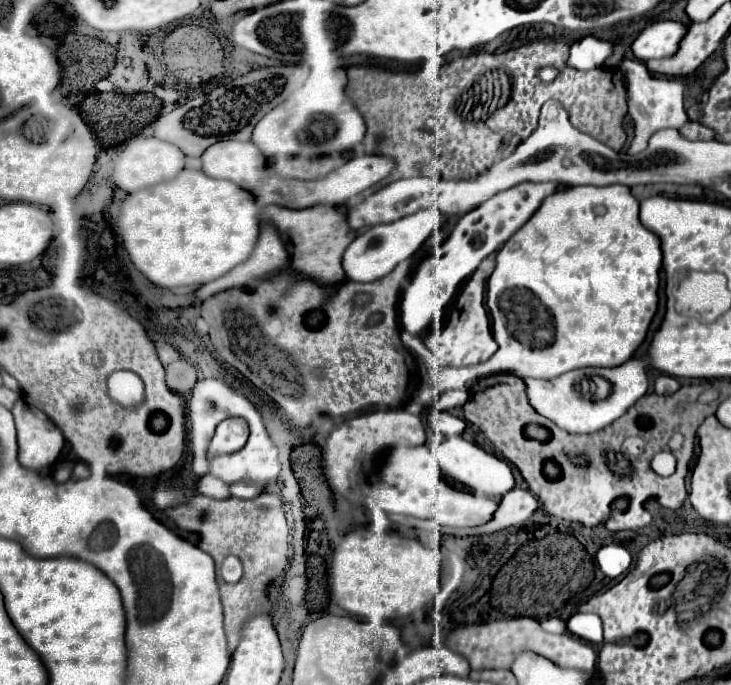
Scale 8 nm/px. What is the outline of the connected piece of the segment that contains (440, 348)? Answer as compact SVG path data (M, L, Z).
M492 253L488 259L484 259L482 265L474 271L474 275L470 277L470 281L466 285L466 291L454 303L454 313L456 315L452 315L452 319L444 327L444 331L440 335L428 335L424 339L426 347L444 363L444 367L478 365L478 363L488 361L496 353L496 349L498 349L498 345L496 345L496 341L492 337L492 331L490 331L490 321L486 317L486 309L482 305L486 279L494 271L494 257L496 257L496 253Z

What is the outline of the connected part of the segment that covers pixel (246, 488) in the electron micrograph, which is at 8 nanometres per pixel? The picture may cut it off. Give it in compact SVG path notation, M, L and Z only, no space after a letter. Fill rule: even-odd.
M236 483L236 485L230 487L230 493L234 497L240 497L240 499L254 499L254 497L258 497L262 493L262 489L252 485L252 483Z

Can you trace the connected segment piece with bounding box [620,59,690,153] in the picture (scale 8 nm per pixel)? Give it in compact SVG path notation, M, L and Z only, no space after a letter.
M626 59L620 63L620 71L626 79L626 93L628 93L628 113L636 123L636 137L628 149L628 153L640 153L648 147L648 139L654 131L666 129L666 127L682 127L688 121L688 115L684 111L684 93L690 85L690 77L686 79L664 79L664 77L652 77L642 61Z

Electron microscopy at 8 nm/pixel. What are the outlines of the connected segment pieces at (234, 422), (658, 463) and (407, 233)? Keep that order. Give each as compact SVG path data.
M240 417L224 419L218 427L214 437L208 443L206 457L216 457L216 455L226 455L226 453L236 453L246 445L248 439L248 423Z
M662 451L652 459L652 469L658 475L672 475L674 467L676 467L676 457L670 451Z
M426 207L422 211L416 211L414 215L396 219L394 223L370 227L362 235L358 235L344 251L342 267L344 267L346 277L356 283L372 283L376 279L382 279L398 263L408 259L436 231L440 221L442 221L442 213L438 211L438 207Z

